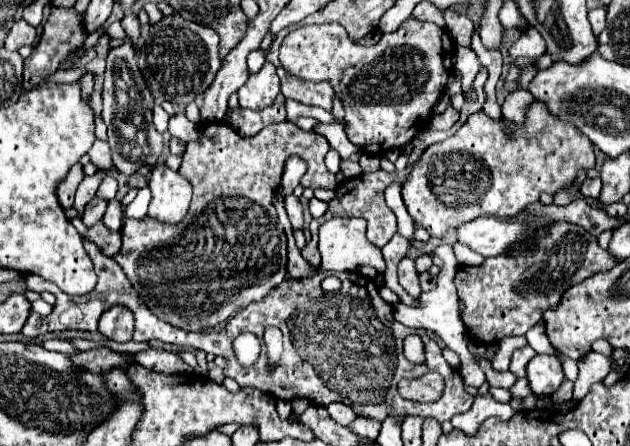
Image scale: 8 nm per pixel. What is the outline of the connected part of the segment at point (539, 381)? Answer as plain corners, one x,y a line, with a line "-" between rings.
537,354
527,364
527,380
529,380
529,388
535,396
553,394
559,388
559,384
565,380
559,358

